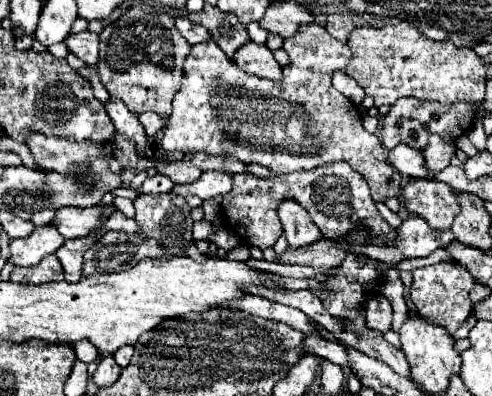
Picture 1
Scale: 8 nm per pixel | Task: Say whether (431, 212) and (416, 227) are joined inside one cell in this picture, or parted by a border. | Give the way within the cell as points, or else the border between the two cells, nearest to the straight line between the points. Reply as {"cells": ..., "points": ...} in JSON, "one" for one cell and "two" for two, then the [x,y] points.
{"cells":"two","points":[[411,215],[416,215],[426,220],[430,228],[435,228],[436,230],[451,229]]}

